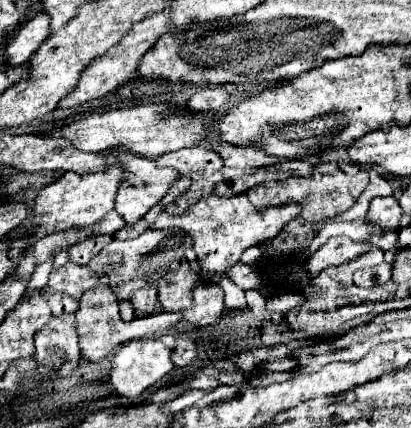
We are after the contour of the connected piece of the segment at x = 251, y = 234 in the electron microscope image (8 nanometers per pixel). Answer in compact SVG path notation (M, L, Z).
M210 194L208 198L202 198L196 204L192 204L182 214L162 212L150 228L164 228L164 230L180 228L180 230L184 230L194 240L192 248L200 254L198 262L200 262L204 274L208 274L208 272L226 274L226 270L240 260L240 254L246 248L276 238L284 230L284 226L290 220L294 220L298 214L300 214L298 202L286 202L286 204L258 208L258 206L252 206L252 202L248 200L246 194L234 194L234 196Z

